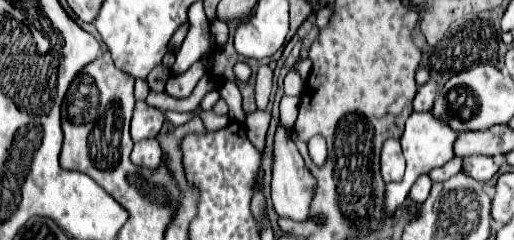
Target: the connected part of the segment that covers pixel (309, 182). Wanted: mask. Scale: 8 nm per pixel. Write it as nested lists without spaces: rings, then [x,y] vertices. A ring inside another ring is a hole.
[[[277,128],[275,132],[275,166],[273,166],[273,180],[271,180],[271,200],[273,200],[273,208],[277,212],[279,218],[291,218],[295,222],[305,222],[311,220],[309,208],[311,208],[311,200],[315,194],[315,186],[317,180],[315,176],[309,172],[309,168],[305,166],[297,146],[293,144],[289,130],[287,128]]]

